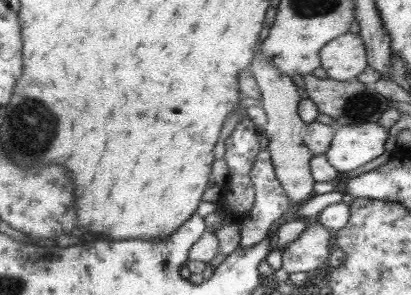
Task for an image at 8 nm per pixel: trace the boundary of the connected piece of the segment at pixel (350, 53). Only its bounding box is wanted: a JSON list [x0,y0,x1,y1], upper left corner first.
[319,31,369,82]

